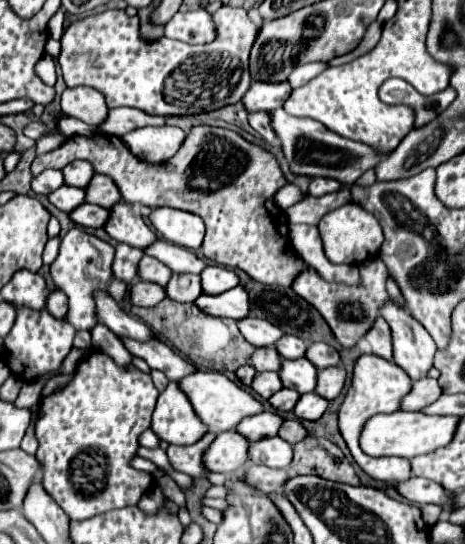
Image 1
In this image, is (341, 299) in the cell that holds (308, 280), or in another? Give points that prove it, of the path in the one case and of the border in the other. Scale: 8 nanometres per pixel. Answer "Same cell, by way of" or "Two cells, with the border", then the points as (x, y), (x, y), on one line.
Same cell, by way of (323, 294)

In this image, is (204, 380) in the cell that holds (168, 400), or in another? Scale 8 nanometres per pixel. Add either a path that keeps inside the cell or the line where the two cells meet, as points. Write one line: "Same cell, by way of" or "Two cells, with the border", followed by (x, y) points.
Two cells, with the border (178, 382), (179, 387), (187, 394), (188, 400), (191, 401), (192, 408), (199, 416), (199, 419), (210, 430)

